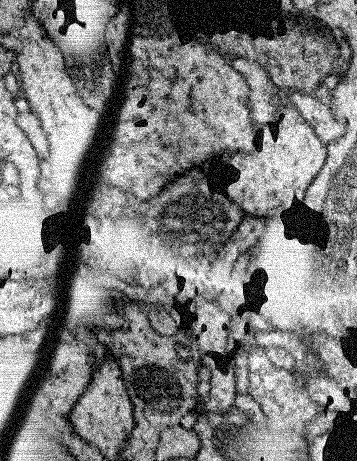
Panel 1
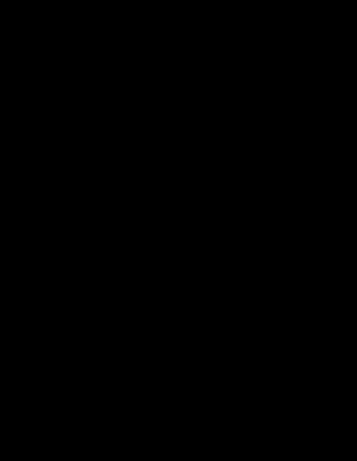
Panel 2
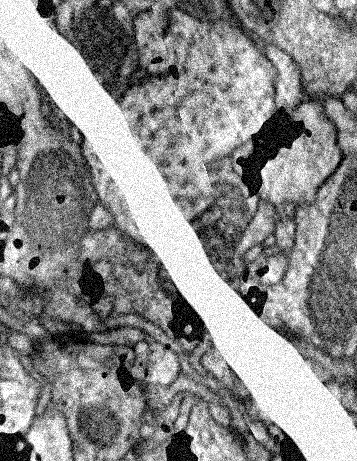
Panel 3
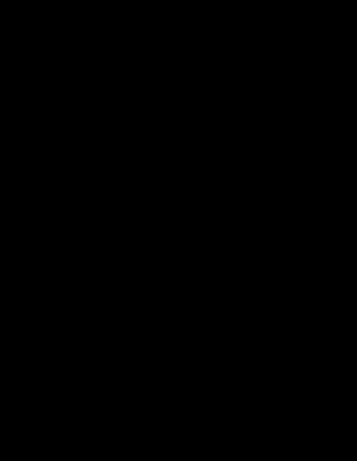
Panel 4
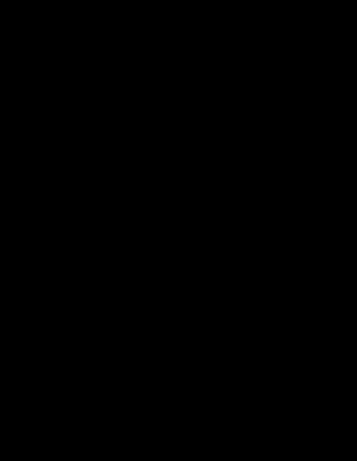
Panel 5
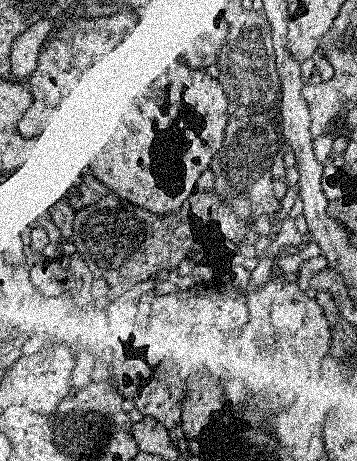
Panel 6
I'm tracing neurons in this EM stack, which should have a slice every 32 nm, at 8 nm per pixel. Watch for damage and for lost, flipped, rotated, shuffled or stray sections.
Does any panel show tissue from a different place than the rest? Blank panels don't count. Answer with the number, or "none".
none

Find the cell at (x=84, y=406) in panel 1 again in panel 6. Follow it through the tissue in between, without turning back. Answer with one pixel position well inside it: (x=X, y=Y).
(x=202, y=418)

